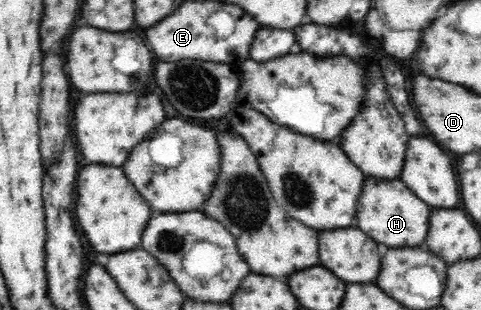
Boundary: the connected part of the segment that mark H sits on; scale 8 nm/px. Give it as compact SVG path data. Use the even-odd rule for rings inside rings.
M368 178L364 184L364 196L360 196L360 212L358 212L358 226L368 232L376 242L382 242L390 248L414 248L420 246L428 236L432 208L424 204L412 190L408 190L402 180L376 180Z

